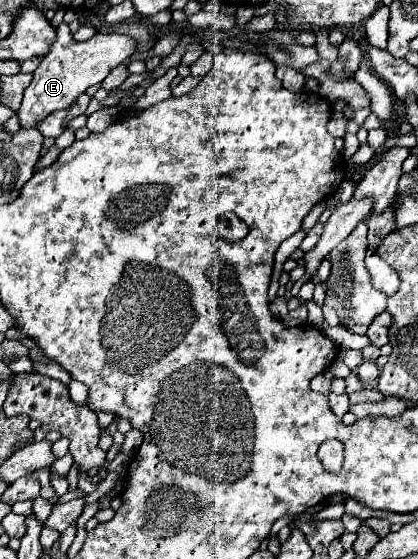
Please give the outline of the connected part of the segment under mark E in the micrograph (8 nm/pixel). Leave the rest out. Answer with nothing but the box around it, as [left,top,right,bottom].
[17,22,137,128]

